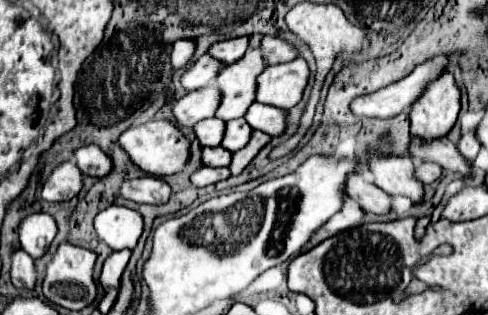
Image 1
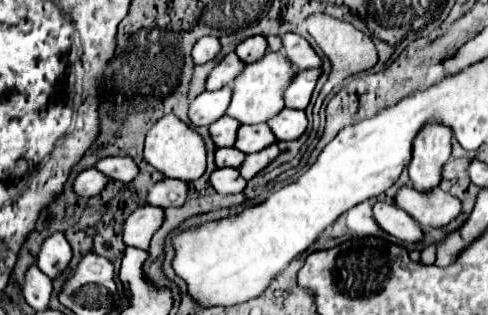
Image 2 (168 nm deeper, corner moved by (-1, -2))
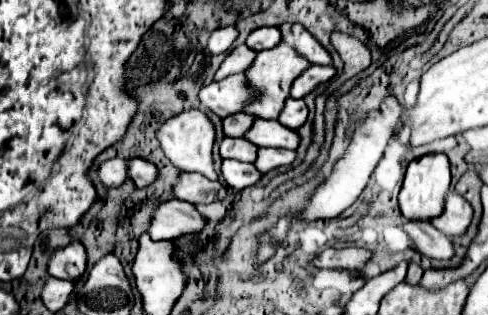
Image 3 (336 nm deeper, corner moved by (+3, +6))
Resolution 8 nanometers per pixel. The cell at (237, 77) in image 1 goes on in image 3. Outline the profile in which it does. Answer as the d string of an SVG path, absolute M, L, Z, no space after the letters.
M279 42L275 48L271 50L261 50L257 52L257 58L253 60L253 64L243 72L245 74L245 82L249 86L249 90L253 92L253 98L243 104L243 112L257 116L257 118L265 118L265 120L277 120L285 98L289 96L289 88L291 82L309 66L307 60L303 60L303 56L299 56L289 44Z

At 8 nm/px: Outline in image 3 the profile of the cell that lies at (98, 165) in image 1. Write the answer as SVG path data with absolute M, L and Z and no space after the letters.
M129 158L127 174L137 184L137 188L141 188L141 186L151 184L151 180L155 180L155 166L143 158Z

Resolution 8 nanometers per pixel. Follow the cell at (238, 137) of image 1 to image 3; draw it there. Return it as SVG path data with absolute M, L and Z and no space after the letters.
M255 118L253 126L243 134L243 138L257 146L273 146L287 150L295 150L299 144L299 136L295 134L295 130L283 128L283 124L279 124L277 120L261 120L261 118Z

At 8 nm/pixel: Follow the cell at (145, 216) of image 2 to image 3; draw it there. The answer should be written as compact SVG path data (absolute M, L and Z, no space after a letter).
M167 200L155 208L147 232L151 240L171 240L183 234L197 234L203 224L205 220L193 204L183 200Z

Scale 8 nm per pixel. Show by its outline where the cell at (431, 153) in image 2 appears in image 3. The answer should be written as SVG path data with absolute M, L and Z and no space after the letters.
M425 154L421 158L415 158L409 162L405 172L405 182L399 192L399 208L405 218L417 218L417 220L429 220L431 216L439 216L443 212L443 200L447 196L451 182L449 174L449 160L445 154Z

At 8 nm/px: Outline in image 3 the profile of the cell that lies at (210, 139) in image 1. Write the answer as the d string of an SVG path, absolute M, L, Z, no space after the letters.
M233 114L223 118L223 134L231 136L231 138L239 138L243 136L243 132L247 132L247 128L251 128L251 120L255 120L255 116L247 116L247 114Z

